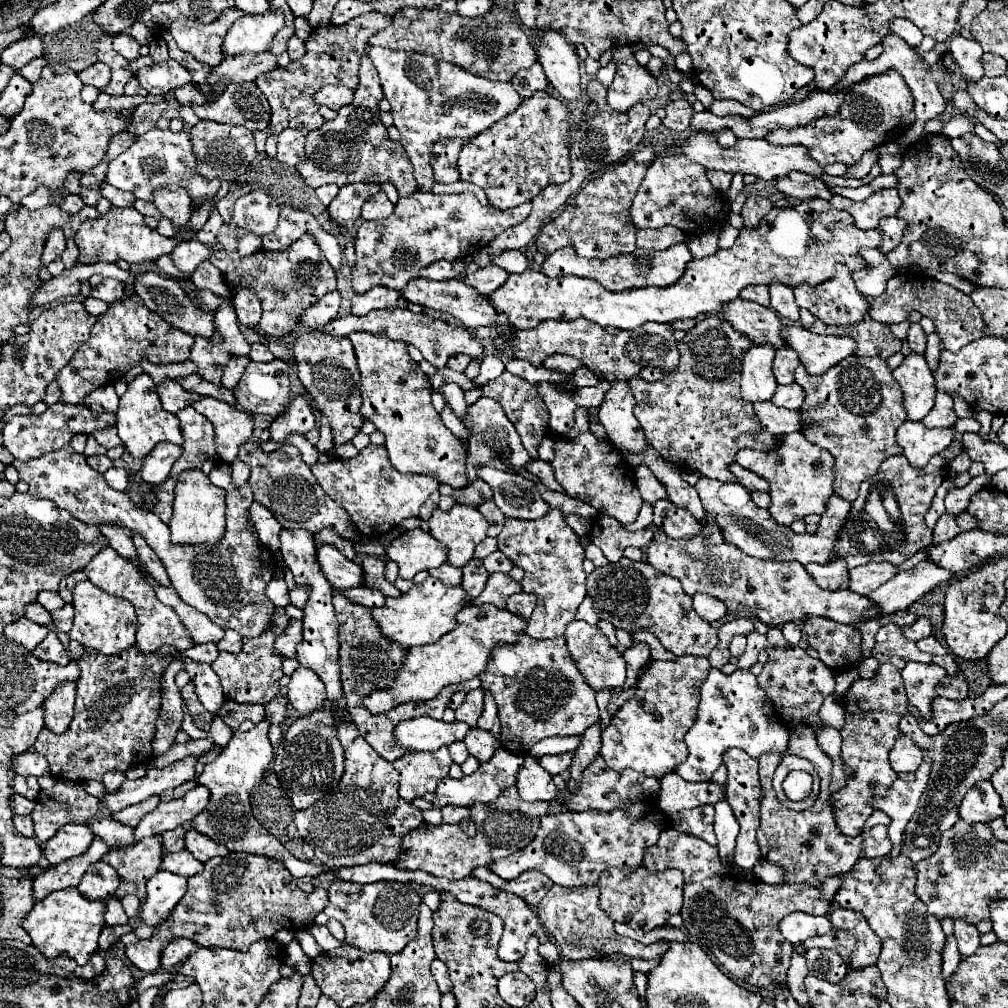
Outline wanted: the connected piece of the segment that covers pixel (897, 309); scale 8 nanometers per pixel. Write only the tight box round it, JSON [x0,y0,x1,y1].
[869,272,985,352]

